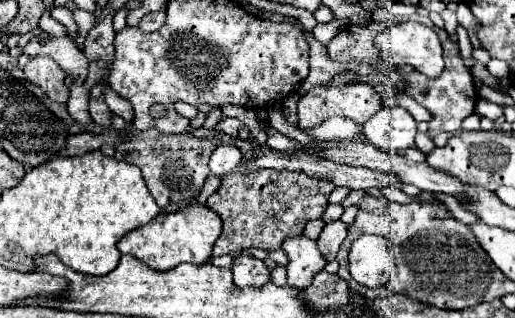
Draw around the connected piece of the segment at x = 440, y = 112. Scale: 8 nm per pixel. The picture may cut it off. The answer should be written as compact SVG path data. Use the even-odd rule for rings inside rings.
M437 28L437 36L443 44L443 56L445 56L445 70L441 74L441 78L435 80L427 80L423 78L423 74L415 72L409 76L403 76L405 82L405 94L411 96L413 100L417 100L421 106L425 106L431 114L433 120L429 124L429 132L447 132L447 134L455 134L461 128L463 118L467 118L473 110L475 110L475 102L477 102L477 94L473 90L473 82L471 82L471 72L463 66L463 60L459 58L459 50L451 44L449 36L445 30Z

